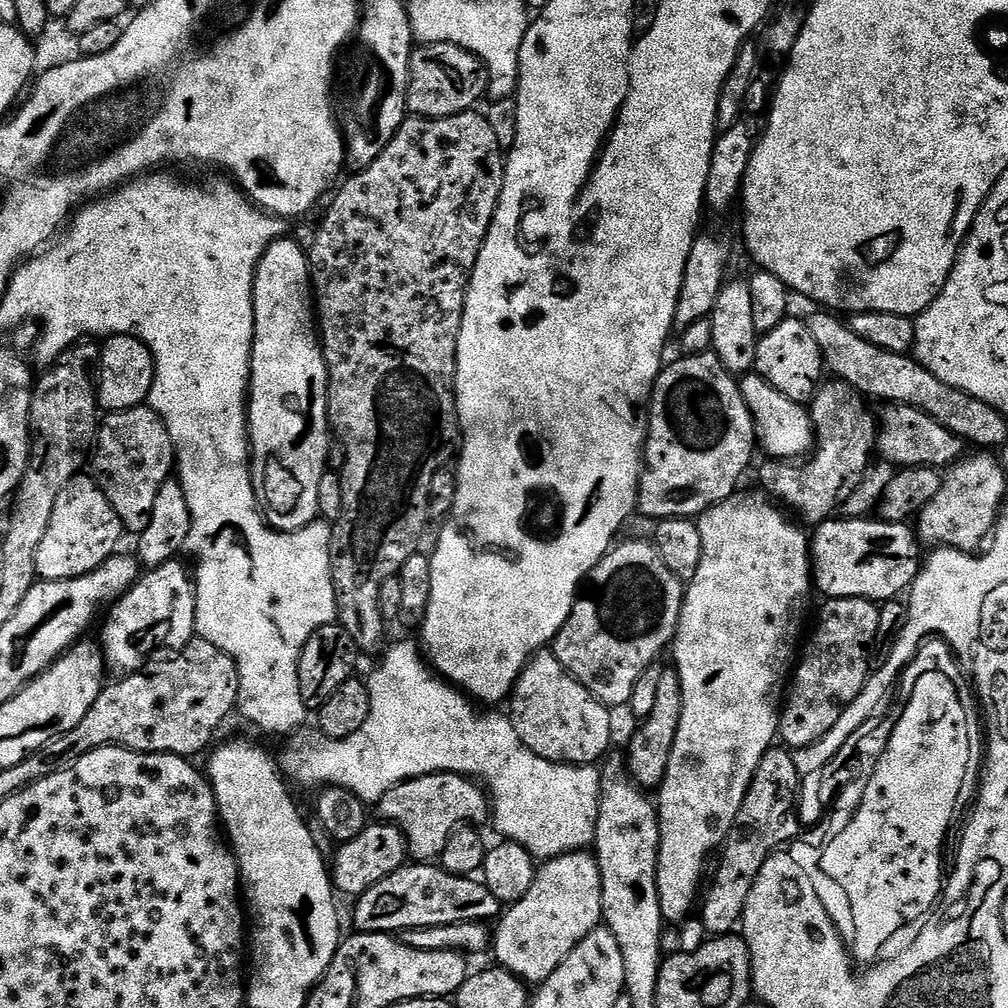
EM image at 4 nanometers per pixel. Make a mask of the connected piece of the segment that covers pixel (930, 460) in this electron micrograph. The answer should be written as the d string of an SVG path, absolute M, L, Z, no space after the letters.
M909 404L883 405L884 413L878 416L878 431L876 433L876 452L888 464L896 464L901 468L935 468L947 470L961 459L966 452L965 441L946 430L937 420L930 418L921 408Z

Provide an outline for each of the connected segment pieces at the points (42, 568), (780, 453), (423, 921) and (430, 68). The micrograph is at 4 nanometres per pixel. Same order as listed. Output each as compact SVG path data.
M81 474L73 478L58 494L54 514L50 514L50 526L38 546L36 575L40 580L69 580L93 572L117 551L122 525L114 506L102 494L91 475Z
M758 374L743 377L739 381L739 386L742 390L742 398L756 424L756 439L759 447L765 448L769 457L792 462L813 451L812 418L809 409L801 401L786 398L786 394L774 390L774 386L770 386L770 382L766 382Z
M408 862L404 867L394 870L394 874L390 874L386 878L382 878L382 882L378 882L374 886L370 886L370 890L366 890L355 901L356 909L352 912L352 920L356 923L354 926L356 932L387 932L389 934L399 934L406 930L414 930L415 928L433 928L434 926L450 926L451 924L461 924L462 922L492 922L501 915L502 905L498 898L494 898L494 894L490 894L490 890L479 879L471 876L455 876L450 874L444 868L437 866L432 862Z
M446 42L437 44L420 44L413 47L408 57L408 112L413 117L424 116L428 120L450 118L463 112L473 111L477 107L476 100L485 99L488 90L488 70L476 53L462 50L462 46L454 46Z

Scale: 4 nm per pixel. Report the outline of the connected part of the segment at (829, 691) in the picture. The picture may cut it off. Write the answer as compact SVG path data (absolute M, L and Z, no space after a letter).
M859 596L829 599L827 603L812 632L812 641L807 641L799 653L782 705L778 736L792 750L810 746L825 736L842 718L846 706L862 694L870 675L870 653L876 643L880 617L877 601Z

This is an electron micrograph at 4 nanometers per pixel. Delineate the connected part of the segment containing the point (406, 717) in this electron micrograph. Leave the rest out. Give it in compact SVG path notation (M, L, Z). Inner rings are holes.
M415 639L413 640L400 640L397 644L389 643L386 651L379 657L381 660L380 665L376 668L376 673L370 678L367 677L366 683L370 690L370 718L366 718L362 730L358 730L358 734L350 734L350 738L345 740L332 740L328 736L319 734L313 734L313 736L304 736L305 734L293 735L287 741L287 744L289 743L288 749L281 756L278 756L278 764L282 769L283 775L293 785L295 785L294 783L301 784L304 788L316 788L315 790L323 789L325 786L345 788L350 790L360 800L363 800L365 805L372 806L380 801L382 794L386 794L386 790L390 790L395 784L401 784L403 780L413 780L419 776L429 776L435 772L453 772L459 776L469 777L473 781L486 786L487 795L490 797L490 824L493 824L504 835L501 837L505 841L521 844L537 861L552 860L556 856L561 856L567 852L579 852L587 849L596 838L598 806L600 805L600 768L583 764L555 764L538 754L534 754L525 746L522 738L518 738L518 730L514 730L512 721L507 715L499 716L496 713L499 711L496 710L481 710L456 685L448 683L442 676L437 676L430 667L421 645Z

